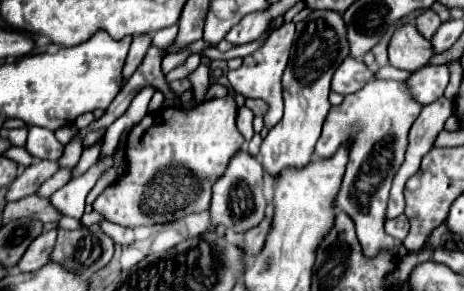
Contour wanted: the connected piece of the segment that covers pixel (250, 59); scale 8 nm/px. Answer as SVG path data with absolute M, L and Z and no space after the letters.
M294 22L290 24L282 24L280 28L276 28L270 38L266 40L266 44L262 48L258 48L254 54L244 58L244 64L238 70L228 70L226 78L230 82L230 86L240 92L244 98L260 98L266 100L270 110L264 116L264 124L268 128L276 126L282 118L282 110L284 110L284 100L282 100L282 74L286 70L288 64L288 56L290 56L290 48L294 42Z

